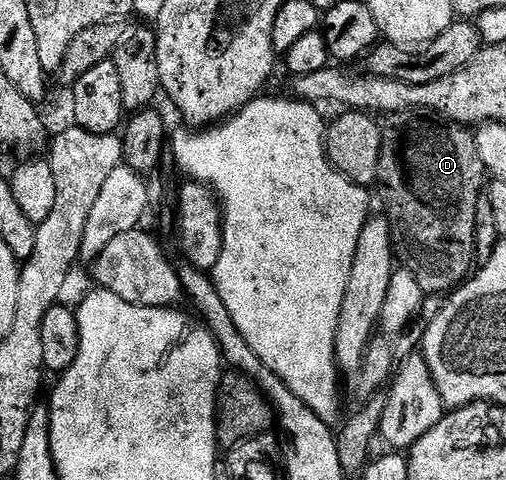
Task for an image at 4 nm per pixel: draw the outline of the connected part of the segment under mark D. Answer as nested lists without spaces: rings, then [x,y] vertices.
[[[418,108],[389,115],[382,126],[378,182],[386,189],[384,214],[390,220],[397,261],[410,270],[412,276],[416,276],[416,284],[420,284],[423,295],[442,296],[461,286],[475,269],[478,202],[480,206],[480,199],[488,182],[484,160],[480,160],[474,134],[467,127],[459,126],[457,122]]]

